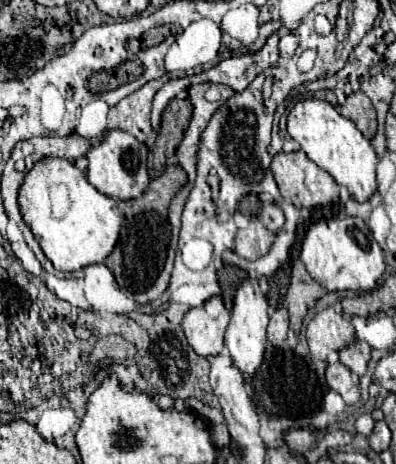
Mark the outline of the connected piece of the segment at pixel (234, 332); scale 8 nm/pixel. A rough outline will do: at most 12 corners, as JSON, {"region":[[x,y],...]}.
{"region":[[254,278],[234,296],[224,346],[246,380],[266,350],[268,300]]}

